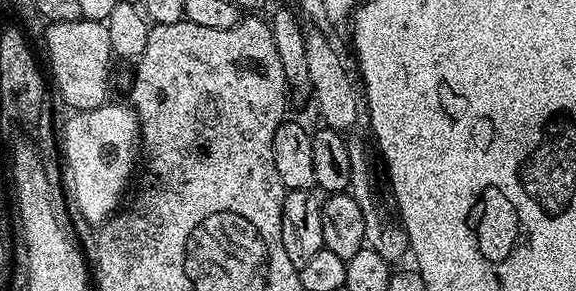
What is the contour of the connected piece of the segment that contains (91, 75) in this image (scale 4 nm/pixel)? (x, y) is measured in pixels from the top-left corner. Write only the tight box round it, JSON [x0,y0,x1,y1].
[46,19,112,112]

